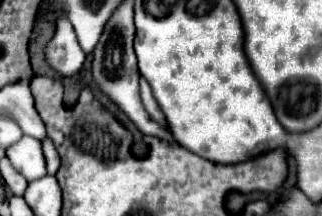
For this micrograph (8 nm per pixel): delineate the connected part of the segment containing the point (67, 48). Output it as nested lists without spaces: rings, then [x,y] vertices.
[[[65,18],[57,22],[57,32],[53,40],[47,44],[45,56],[47,62],[63,76],[73,76],[75,72],[81,70],[85,62],[85,52],[77,42],[73,26]]]

